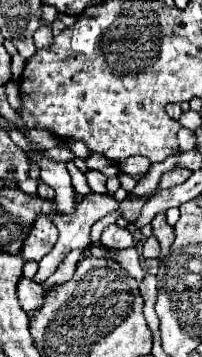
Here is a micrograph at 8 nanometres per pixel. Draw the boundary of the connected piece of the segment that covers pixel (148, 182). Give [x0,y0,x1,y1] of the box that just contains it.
[130,153,180,197]

